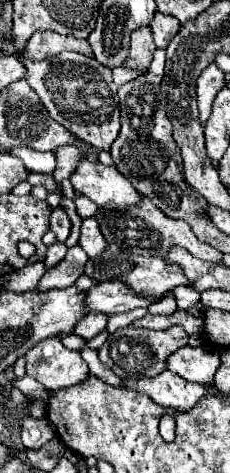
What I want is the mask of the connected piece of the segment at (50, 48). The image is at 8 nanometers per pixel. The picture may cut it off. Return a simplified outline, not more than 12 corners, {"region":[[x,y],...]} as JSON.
{"region":[[37,31],[23,49],[23,57],[43,61],[61,51],[93,57],[85,39]]}

